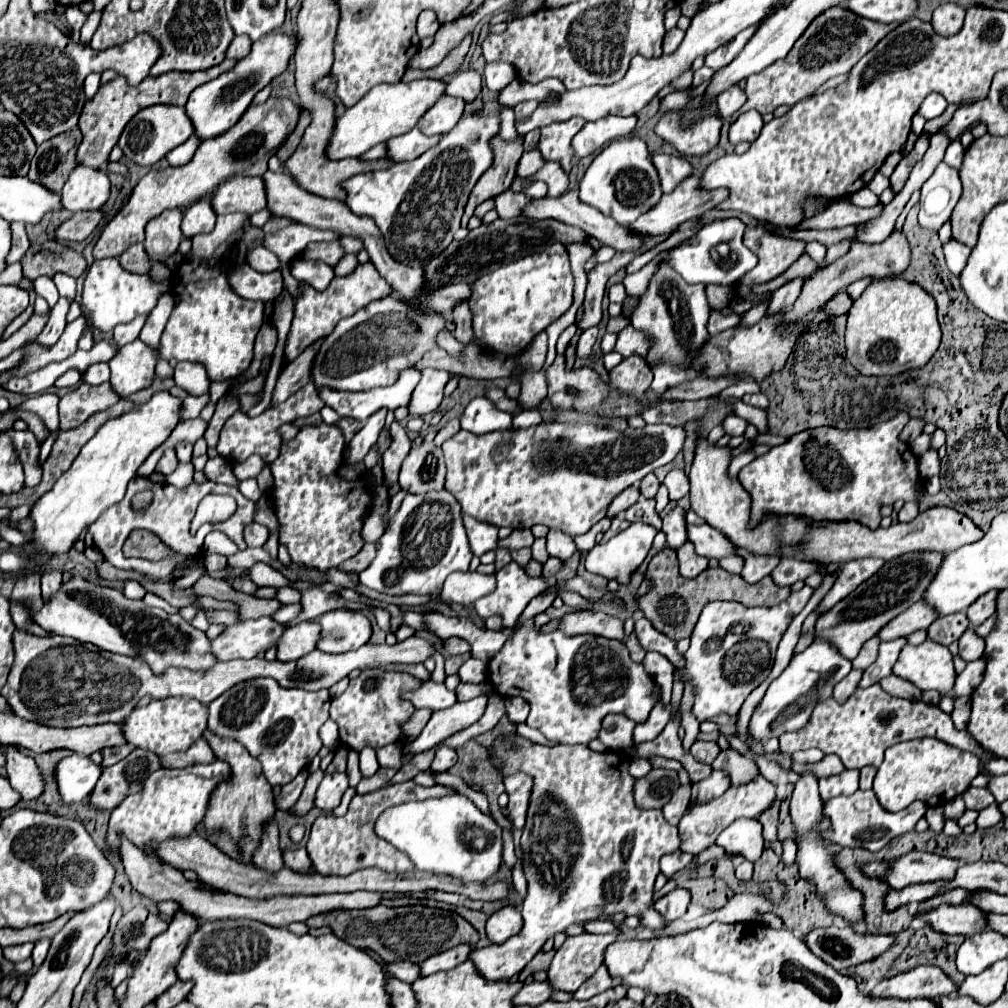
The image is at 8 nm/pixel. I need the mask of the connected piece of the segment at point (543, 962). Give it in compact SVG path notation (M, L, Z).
M540 951L540 953L536 953L534 959L521 971L518 980L524 982L528 976L532 976L538 971L546 971L550 961L552 961L552 955L554 955L554 951L548 951L548 953Z

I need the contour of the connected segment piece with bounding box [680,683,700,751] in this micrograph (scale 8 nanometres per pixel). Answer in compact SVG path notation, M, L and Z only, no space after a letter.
M688 683L684 685L684 697L682 697L680 711L682 711L682 727L686 729L686 737L682 739L682 745L688 751L692 747L692 743L696 741L696 735L700 733L700 729L698 729L700 721L692 715L692 687L688 687Z

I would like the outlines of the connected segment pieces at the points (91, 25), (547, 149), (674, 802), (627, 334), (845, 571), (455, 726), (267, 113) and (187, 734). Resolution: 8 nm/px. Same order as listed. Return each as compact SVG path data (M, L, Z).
M93 10L80 30L80 42L89 44L102 16L102 11Z
M572 117L570 121L542 127L540 141L538 141L538 151L542 153L542 159L556 161L562 165L564 173L570 173L572 159L574 159L572 139L584 127L584 123L586 121L580 117Z
M681 785L673 794L668 803L662 808L665 819L671 824L677 826L689 807L691 798L691 786Z
M628 325L624 331L618 333L614 351L620 353L622 359L628 359L632 355L640 355L642 359L646 359L648 347L652 347L652 343L648 343L648 335L644 335L644 331L636 331L632 325Z
M856 559L856 561L844 563L832 589L818 603L818 607L816 607L818 615L824 615L824 611L830 611L840 599L848 597L858 585L864 583L866 579L870 579L882 565L884 565L882 559Z
M482 695L476 699L464 701L464 703L454 703L448 709L434 711L430 721L422 729L422 733L416 739L412 739L410 743L402 745L402 757L418 755L418 753L424 753L428 749L434 749L444 739L448 739L454 733L470 727L472 723L476 723L482 717L486 701L488 699Z
M268 97L264 103L252 105L242 115L242 119L224 135L218 135L216 139L204 139L204 143L198 147L190 163L182 167L150 171L148 175L144 175L134 187L128 203L114 215L114 219L102 231L94 247L94 257L120 257L130 245L144 241L144 227L150 219L160 215L164 209L176 209L182 205L190 205L200 197L206 197L210 191L218 187L218 183L226 181L228 177L264 175L268 171L268 159L276 153L276 149L298 125L300 111L302 107L286 97Z
M166 697L166 699L152 699L146 707L136 707L128 719L122 721L122 733L128 745L154 751L156 755L178 753L186 751L196 739L202 737L206 729L208 707L198 703L196 699L188 697Z

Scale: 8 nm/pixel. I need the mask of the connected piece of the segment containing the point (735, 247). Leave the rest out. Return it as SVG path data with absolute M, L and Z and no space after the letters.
M738 219L708 223L692 239L688 239L684 245L668 251L666 259L688 283L734 285L748 271L752 271L758 263L758 257L748 247L744 247L744 243L742 243L744 229L746 229L746 225Z

